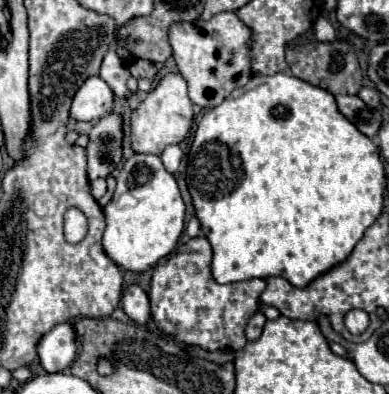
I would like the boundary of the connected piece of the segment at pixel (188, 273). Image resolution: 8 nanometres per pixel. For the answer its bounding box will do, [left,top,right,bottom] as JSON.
[150,235,266,351]

